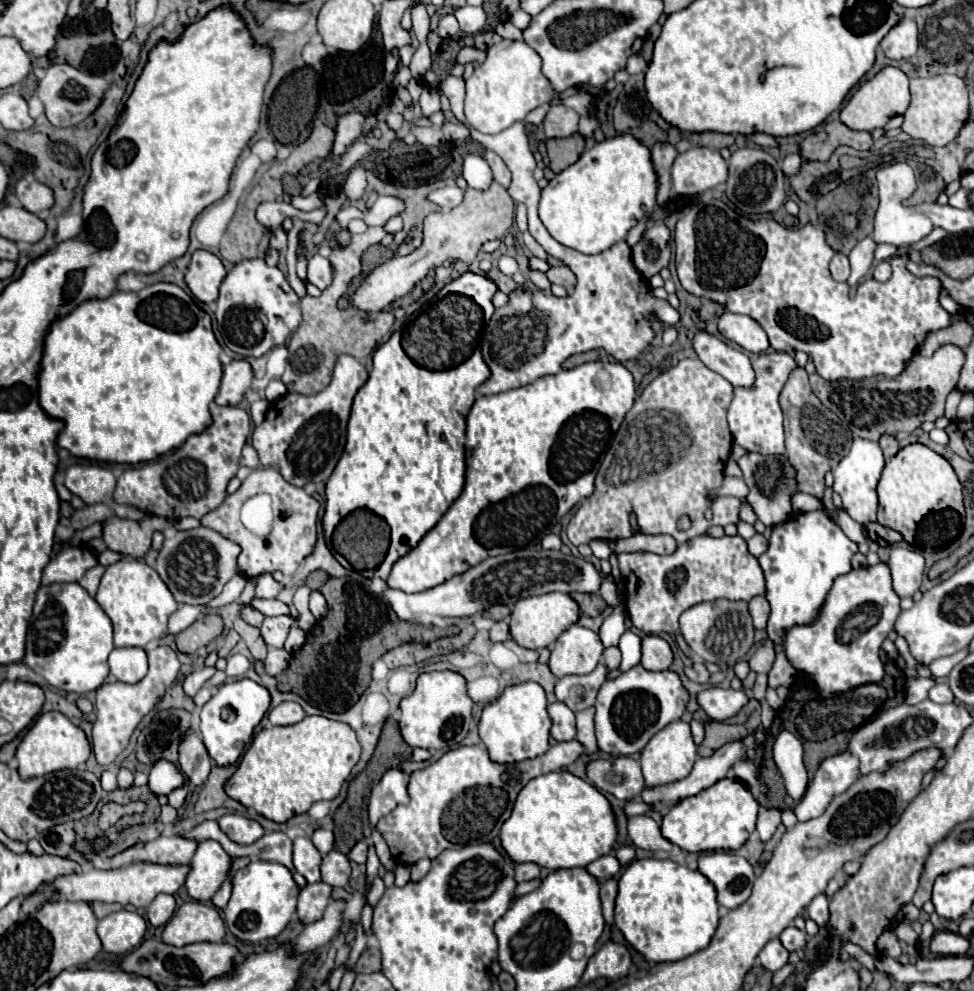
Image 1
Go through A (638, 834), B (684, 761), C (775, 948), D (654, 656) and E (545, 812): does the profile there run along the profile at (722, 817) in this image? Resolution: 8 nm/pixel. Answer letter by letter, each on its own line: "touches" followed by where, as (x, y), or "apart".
A: touches (666, 837)
B: apart
C: apart
D: apart
E: apart

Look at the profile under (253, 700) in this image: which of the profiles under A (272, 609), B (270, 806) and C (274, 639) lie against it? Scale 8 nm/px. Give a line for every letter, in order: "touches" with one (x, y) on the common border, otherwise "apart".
A: apart
B: touches (249, 744)
C: apart

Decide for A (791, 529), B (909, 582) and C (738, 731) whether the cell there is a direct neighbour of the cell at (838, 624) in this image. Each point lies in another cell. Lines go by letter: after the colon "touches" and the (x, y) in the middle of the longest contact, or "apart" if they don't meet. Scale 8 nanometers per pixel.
A: touches (809, 624)
B: touches (891, 581)
C: apart

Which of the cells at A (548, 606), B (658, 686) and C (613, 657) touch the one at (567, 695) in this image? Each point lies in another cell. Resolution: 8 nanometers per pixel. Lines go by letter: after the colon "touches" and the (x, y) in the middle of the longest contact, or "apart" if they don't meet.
A: apart
B: touches (599, 690)
C: touches (606, 665)

